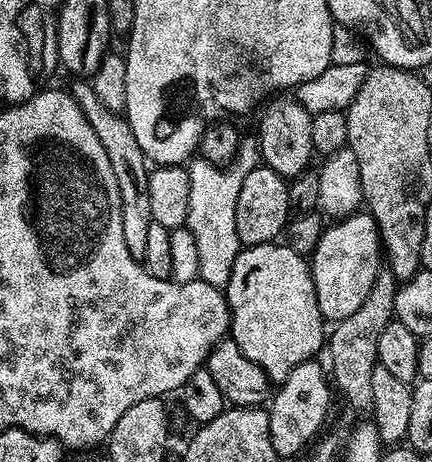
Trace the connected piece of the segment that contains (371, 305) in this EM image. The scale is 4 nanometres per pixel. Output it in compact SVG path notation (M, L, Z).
M388 270L378 273L372 290L364 303L343 320L337 321L328 332L328 352L330 348L329 371L332 373L332 384L338 392L355 408L364 414L370 412L372 406L372 370L378 367L376 341L384 326L394 319L394 299L398 293L399 281Z

